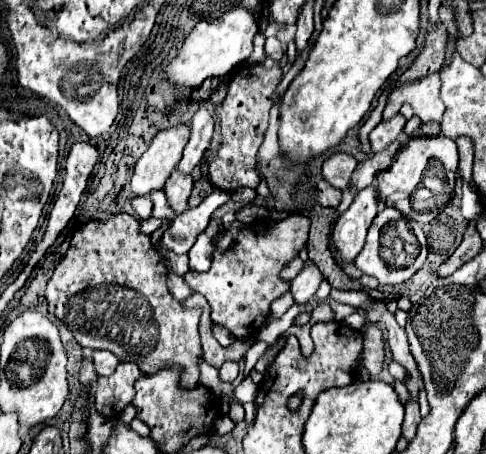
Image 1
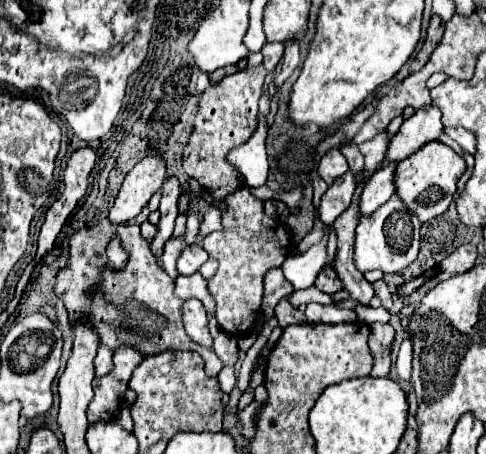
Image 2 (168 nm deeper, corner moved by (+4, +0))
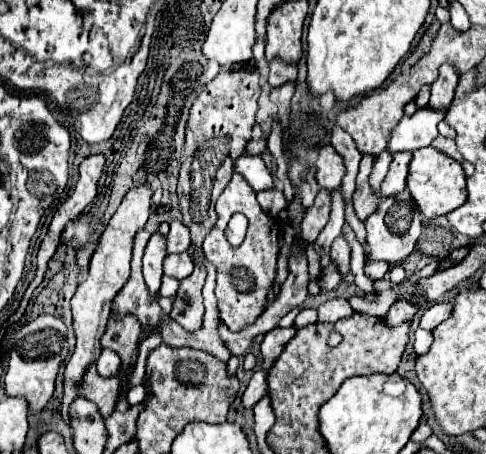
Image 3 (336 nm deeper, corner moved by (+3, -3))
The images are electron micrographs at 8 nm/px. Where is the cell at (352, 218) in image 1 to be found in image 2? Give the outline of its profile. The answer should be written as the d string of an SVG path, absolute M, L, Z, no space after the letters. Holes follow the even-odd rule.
M388 165L384 169L380 169L378 173L374 173L376 177L370 177L364 183L364 189L360 195L358 219L368 217L370 213L374 213L378 207L382 207L394 195L394 179L392 179L394 169L396 169L396 165Z

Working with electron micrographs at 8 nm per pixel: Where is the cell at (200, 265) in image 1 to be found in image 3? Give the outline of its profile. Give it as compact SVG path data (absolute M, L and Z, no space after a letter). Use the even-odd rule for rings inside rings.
M187 252L165 256L165 260L163 260L163 274L165 276L183 280L191 272L193 272L193 260L191 260L191 256L187 256Z

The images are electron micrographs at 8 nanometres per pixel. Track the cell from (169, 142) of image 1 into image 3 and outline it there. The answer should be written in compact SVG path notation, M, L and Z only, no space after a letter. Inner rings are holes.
M143 184L143 186L133 188L125 196L125 200L121 202L119 210L113 214L113 218L109 220L105 232L99 238L99 244L97 244L97 248L95 248L95 252L91 256L91 262L89 262L87 276L81 280L81 284L77 286L75 296L71 298L73 328L75 328L75 336L77 336L77 346L75 346L75 352L73 352L69 364L65 366L65 396L63 396L63 408L61 408L65 422L69 420L69 412L67 412L69 404L77 396L77 380L81 380L85 370L101 354L101 336L103 336L103 332L107 328L107 322L111 318L113 298L117 296L117 292L129 280L129 262L131 262L133 240L135 240L135 234L139 230L143 230L143 226L145 226L145 222L149 218L151 194L153 194L153 190Z

